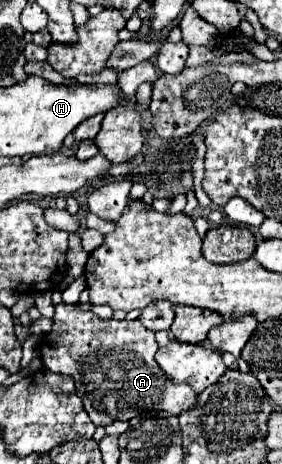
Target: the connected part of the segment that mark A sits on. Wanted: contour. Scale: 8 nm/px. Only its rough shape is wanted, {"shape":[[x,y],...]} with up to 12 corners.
{"shape":[[55,305],[39,351],[95,425],[181,415],[197,393],[155,363],[155,333]]}

